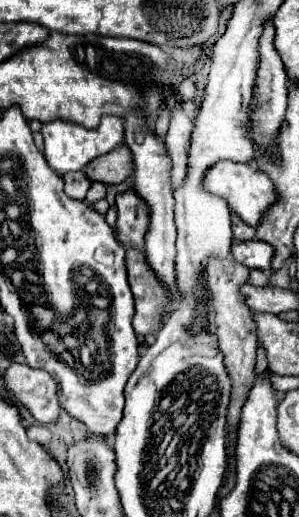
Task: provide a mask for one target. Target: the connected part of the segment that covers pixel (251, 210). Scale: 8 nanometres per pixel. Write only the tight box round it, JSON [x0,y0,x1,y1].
[202,160,276,226]

